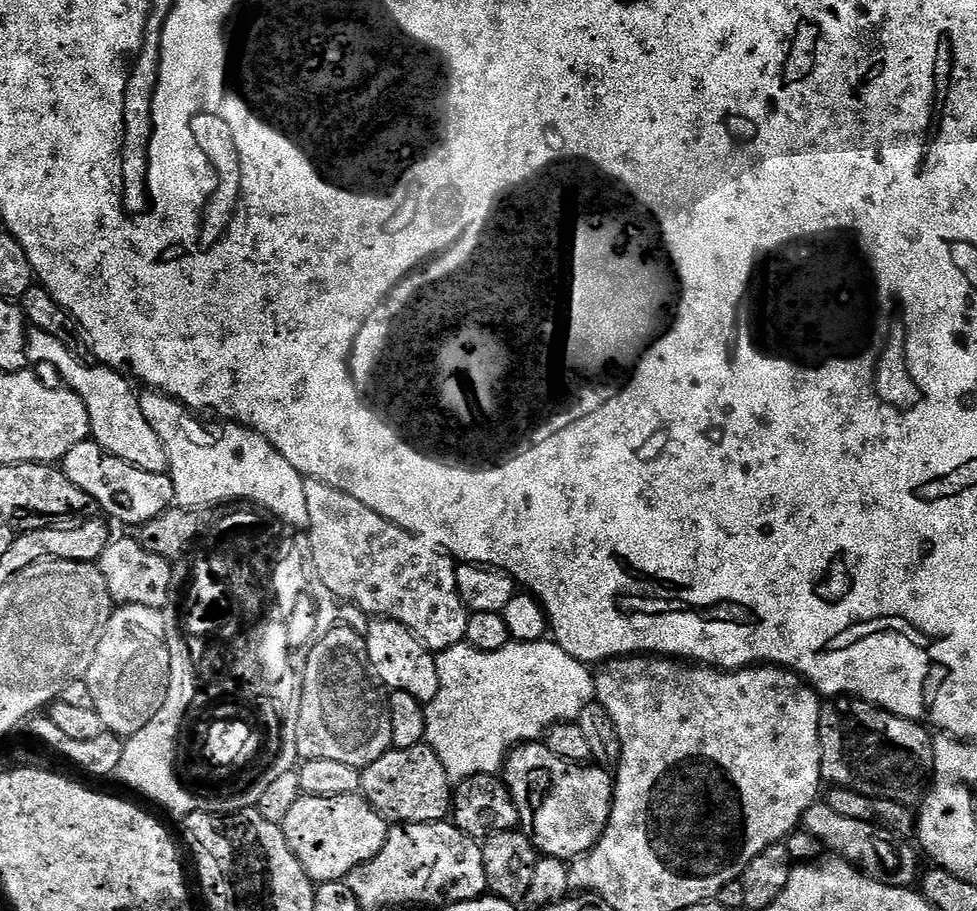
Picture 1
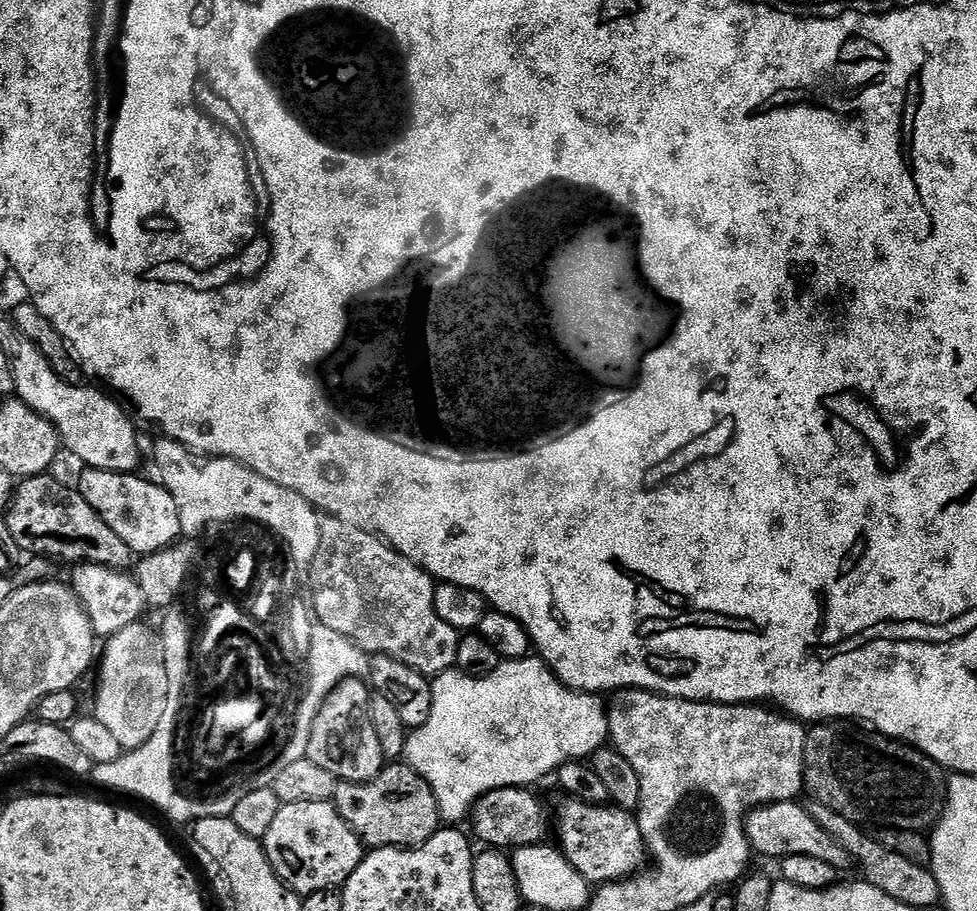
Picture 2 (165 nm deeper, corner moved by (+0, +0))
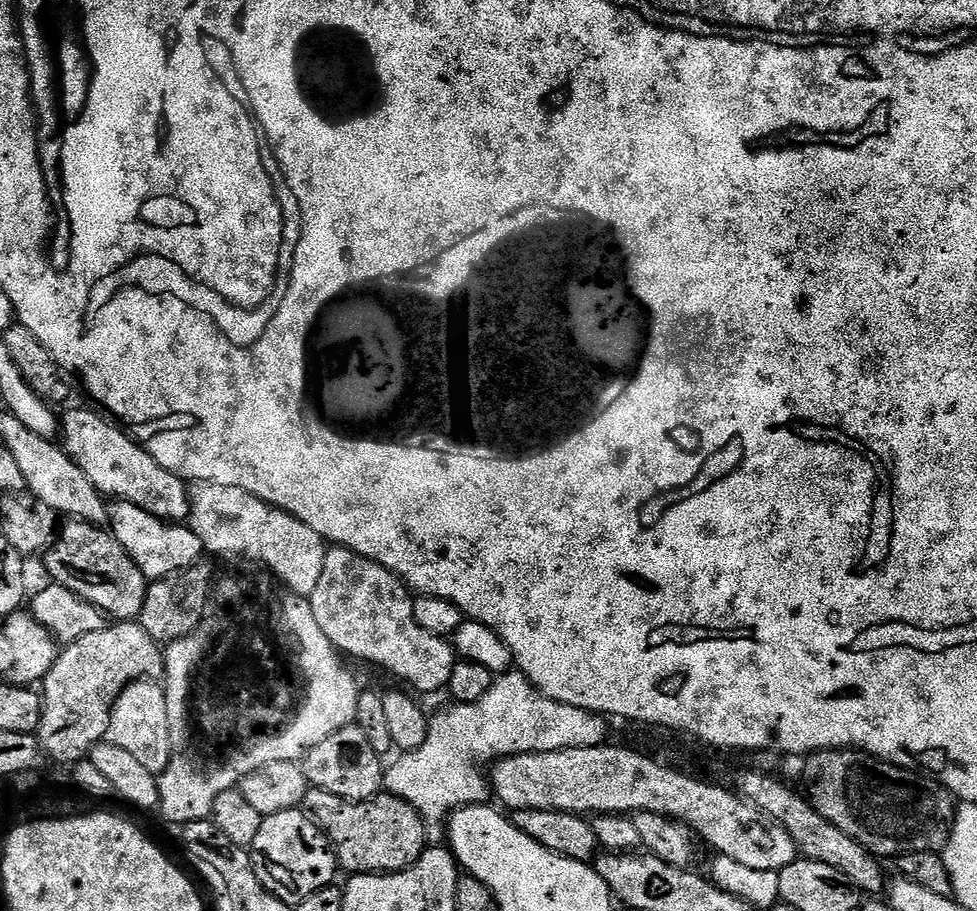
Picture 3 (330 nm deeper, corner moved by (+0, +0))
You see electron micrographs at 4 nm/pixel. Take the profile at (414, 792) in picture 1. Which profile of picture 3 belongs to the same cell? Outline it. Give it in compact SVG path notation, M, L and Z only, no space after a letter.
M309 787L302 808L323 828L336 849L339 867L343 871L345 868L348 874L401 872L414 866L429 847L428 831L418 810L397 796L381 794L355 804L352 800L338 798L338 794L326 794L326 790Z

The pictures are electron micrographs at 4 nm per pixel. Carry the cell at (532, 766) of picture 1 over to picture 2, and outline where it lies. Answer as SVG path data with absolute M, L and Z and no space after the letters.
M571 798L561 799L560 809L554 812L554 832L560 835L558 847L564 857L582 874L582 878L589 885L599 886L612 884L615 880L627 880L635 876L645 867L646 849L644 847L644 835L640 829L640 821L625 808L617 808L608 804L583 804L580 800Z

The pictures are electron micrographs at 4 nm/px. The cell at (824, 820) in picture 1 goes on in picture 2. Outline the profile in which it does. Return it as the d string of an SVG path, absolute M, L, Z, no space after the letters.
M784 800L781 804L765 804L752 809L746 821L746 835L753 853L757 857L769 856L773 862L785 860L794 854L807 854L809 858L822 858L822 862L830 862L830 866L838 870L844 870L850 864L848 851L833 836L826 834L807 807L796 800Z

